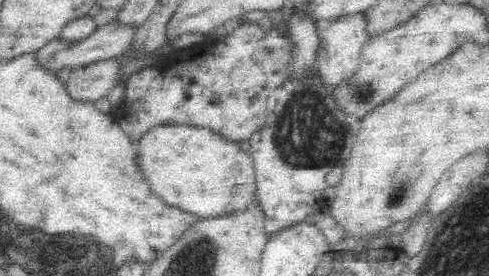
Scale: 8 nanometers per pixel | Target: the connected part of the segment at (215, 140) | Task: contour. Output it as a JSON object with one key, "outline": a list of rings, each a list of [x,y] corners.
{"outline":[[[157,123],[147,128],[139,140],[133,142],[135,168],[145,182],[147,190],[159,198],[163,204],[179,208],[195,216],[217,216],[225,210],[240,209],[256,197],[256,184],[253,178],[253,162],[243,152],[239,143],[233,143],[219,134],[197,126],[181,126],[181,123]]]}

